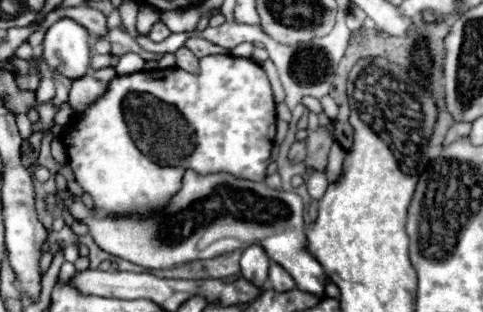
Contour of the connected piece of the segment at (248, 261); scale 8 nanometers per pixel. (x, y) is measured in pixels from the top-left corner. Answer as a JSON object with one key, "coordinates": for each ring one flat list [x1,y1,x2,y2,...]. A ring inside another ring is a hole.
{"coordinates":[[252,245,252,247,248,247,248,249,242,251,240,271,242,271,242,277,246,281,250,281,252,285,262,287,266,283,266,279,268,279,268,267,270,267,270,259,262,251,262,247]]}

